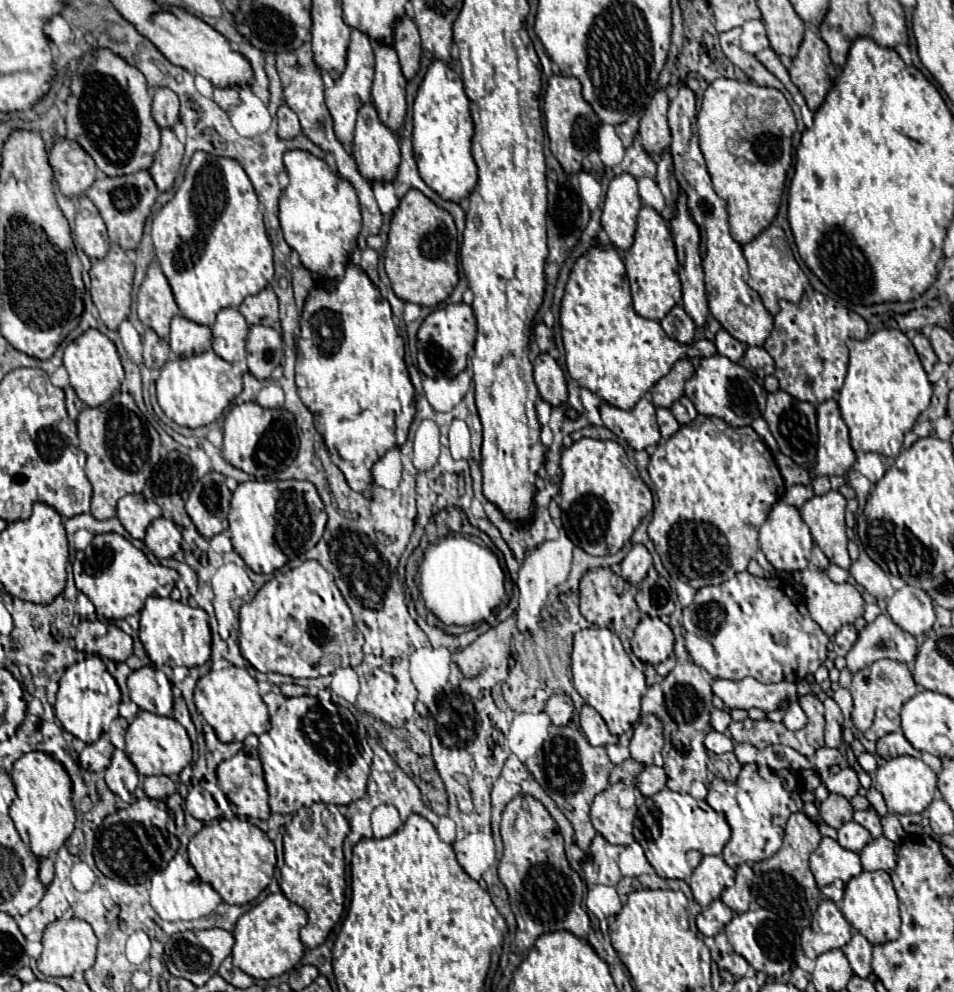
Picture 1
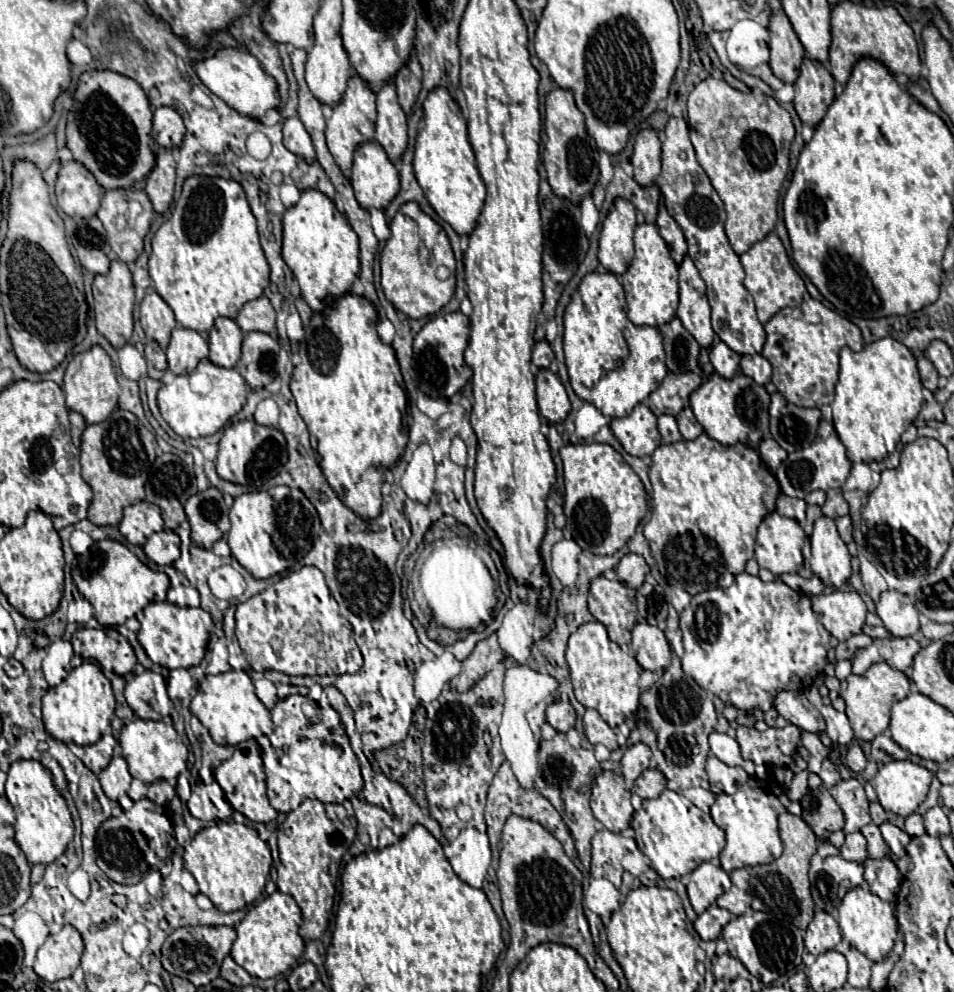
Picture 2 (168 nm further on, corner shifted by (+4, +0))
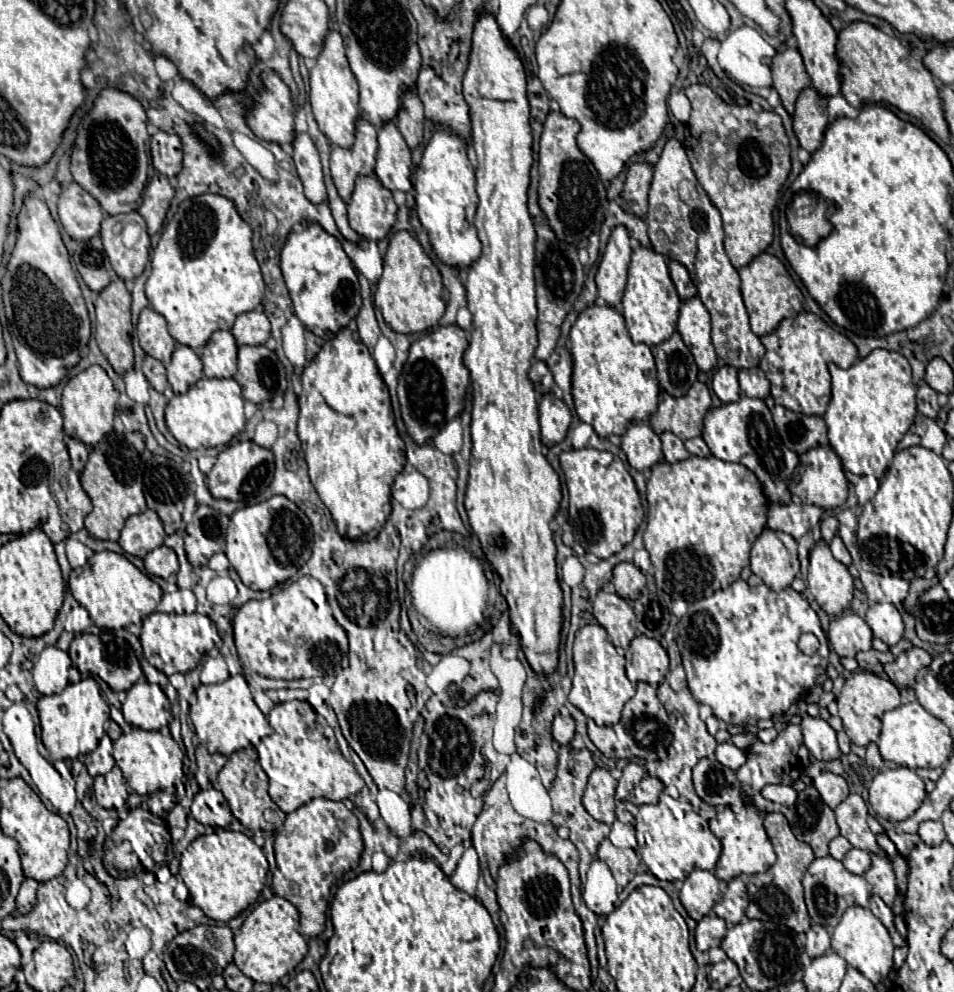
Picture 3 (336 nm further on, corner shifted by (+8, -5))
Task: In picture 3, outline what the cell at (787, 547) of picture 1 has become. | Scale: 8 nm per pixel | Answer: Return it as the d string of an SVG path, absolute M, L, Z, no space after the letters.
M766 528L752 546L750 569L768 588L788 588L800 570L796 540L790 534Z

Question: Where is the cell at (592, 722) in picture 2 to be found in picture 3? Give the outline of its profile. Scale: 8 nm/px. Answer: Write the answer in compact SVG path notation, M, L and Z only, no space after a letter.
M636 684L636 694L630 698L624 706L622 718L618 722L618 734L614 726L596 726L596 722L588 720L588 736L594 742L594 746L608 758L620 760L666 760L668 748L672 744L672 728L668 714L660 706L660 700L656 696L656 690L650 684Z

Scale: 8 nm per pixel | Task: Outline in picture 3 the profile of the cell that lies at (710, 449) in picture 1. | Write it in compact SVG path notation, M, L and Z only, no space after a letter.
M690 456L680 464L656 464L647 481L648 526L644 532L644 546L650 554L656 586L668 594L678 594L686 602L712 596L720 588L728 588L740 578L742 568L750 564L750 550L754 540L766 526L768 498L762 492L758 478L736 462L724 462L714 456Z

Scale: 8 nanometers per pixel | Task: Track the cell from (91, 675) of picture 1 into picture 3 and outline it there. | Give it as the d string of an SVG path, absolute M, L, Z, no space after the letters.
M82 678L78 684L68 684L64 692L42 696L38 700L42 740L52 760L78 758L92 752L104 734L104 724L110 720L110 708L94 678Z

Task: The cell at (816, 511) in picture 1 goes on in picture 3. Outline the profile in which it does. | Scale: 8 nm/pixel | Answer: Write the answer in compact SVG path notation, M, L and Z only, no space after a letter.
M824 540L816 544L810 556L808 590L830 618L840 616L854 598L854 582L848 568L832 556Z

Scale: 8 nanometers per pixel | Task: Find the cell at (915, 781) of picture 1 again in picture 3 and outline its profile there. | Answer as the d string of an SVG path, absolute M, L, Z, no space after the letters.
M904 766L876 774L870 784L870 806L880 818L890 822L912 816L912 812L920 808L924 796L924 780Z

